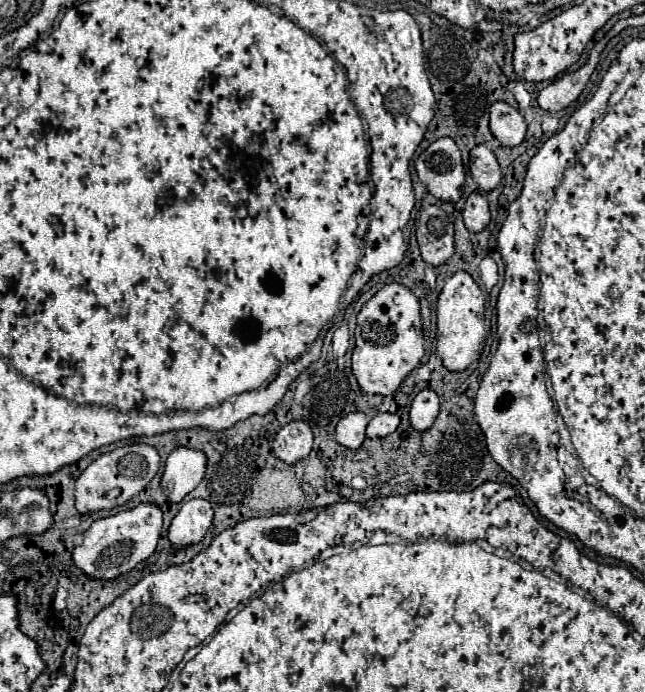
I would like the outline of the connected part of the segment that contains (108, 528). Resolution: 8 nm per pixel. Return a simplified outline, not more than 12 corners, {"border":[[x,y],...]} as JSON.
{"border":[[157,503],[93,521],[73,549],[91,579],[115,579],[153,555]]}

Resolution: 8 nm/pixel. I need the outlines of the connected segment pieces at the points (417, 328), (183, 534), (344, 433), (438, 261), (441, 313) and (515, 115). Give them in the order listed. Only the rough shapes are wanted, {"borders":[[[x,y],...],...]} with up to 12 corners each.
{"borders":[[[387,283],[359,311],[353,373],[393,395],[425,355],[419,299]],[[185,501],[169,527],[173,547],[199,543],[213,521],[211,503]],[[349,413],[335,429],[337,441],[359,449],[365,441],[365,413]],[[437,205],[421,211],[417,243],[423,261],[453,255],[453,223]],[[467,271],[437,301],[437,355],[449,371],[479,359],[485,295]],[[505,101],[491,105],[491,133],[505,147],[525,139],[523,115]]]}

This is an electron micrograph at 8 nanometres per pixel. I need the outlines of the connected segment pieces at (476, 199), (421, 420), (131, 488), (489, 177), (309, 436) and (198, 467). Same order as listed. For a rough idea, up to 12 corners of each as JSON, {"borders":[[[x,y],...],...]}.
{"borders":[[[481,193],[465,201],[463,221],[469,231],[483,231],[489,205]],[[423,389],[413,399],[413,429],[429,429],[439,415],[439,397]],[[159,451],[99,455],[77,479],[79,513],[113,509],[149,485]],[[477,145],[469,155],[471,177],[481,191],[501,181],[491,149]],[[305,421],[287,423],[275,437],[273,453],[297,463],[313,447]],[[177,447],[161,479],[179,503],[207,471],[207,455]]]}

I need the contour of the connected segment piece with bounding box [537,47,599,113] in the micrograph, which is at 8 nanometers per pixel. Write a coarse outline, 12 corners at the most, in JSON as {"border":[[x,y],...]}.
{"border":[[599,47],[577,71],[565,73],[539,91],[539,107],[551,113],[565,109],[585,89]]}

